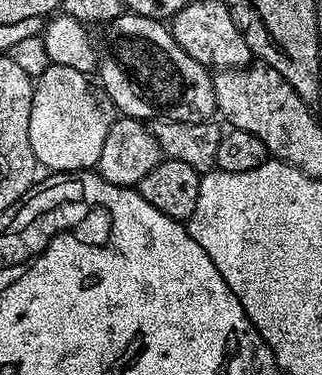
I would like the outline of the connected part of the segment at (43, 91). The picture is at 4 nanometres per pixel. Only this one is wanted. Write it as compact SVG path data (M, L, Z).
M53 63L37 77L32 91L29 145L43 169L76 173L96 166L103 141L115 122L116 109L107 96L96 96L88 79L85 73Z

